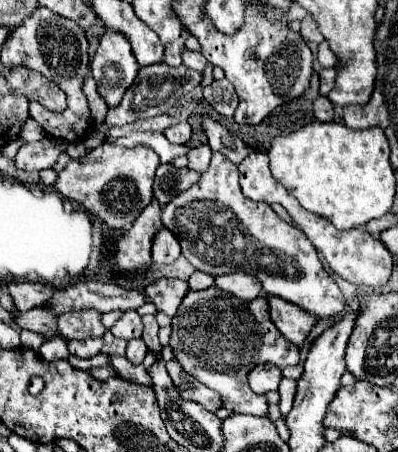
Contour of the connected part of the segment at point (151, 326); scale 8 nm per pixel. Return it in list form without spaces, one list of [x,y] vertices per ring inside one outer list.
[[[143,316],[143,340],[147,344],[147,348],[155,350],[155,356],[161,358],[161,344],[157,338],[157,320],[155,316]]]

